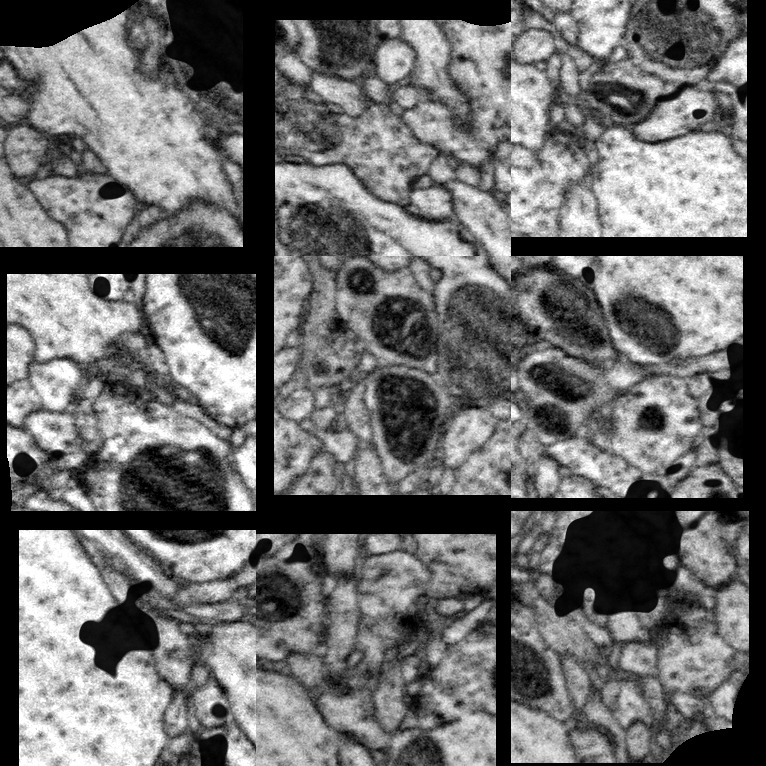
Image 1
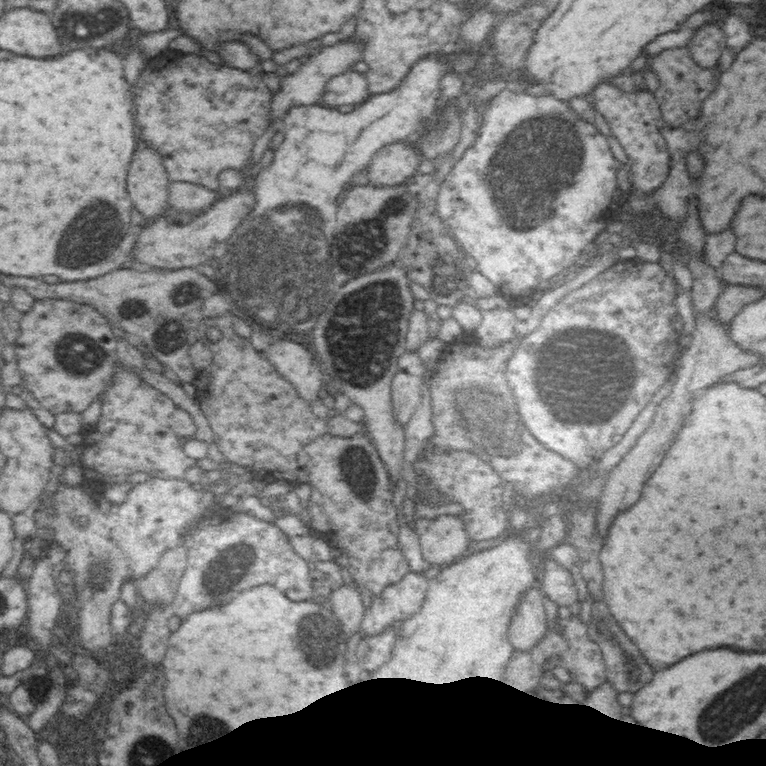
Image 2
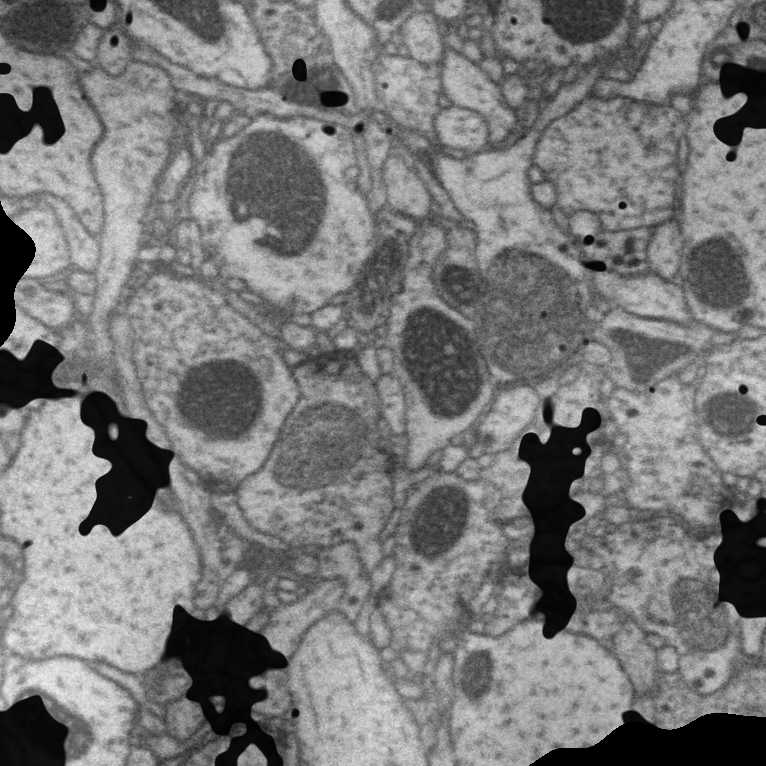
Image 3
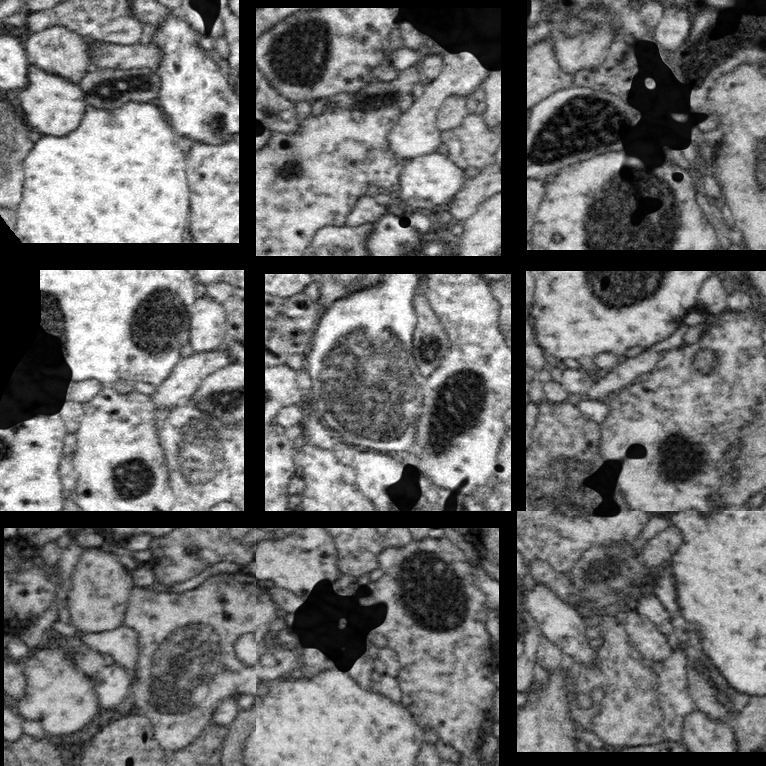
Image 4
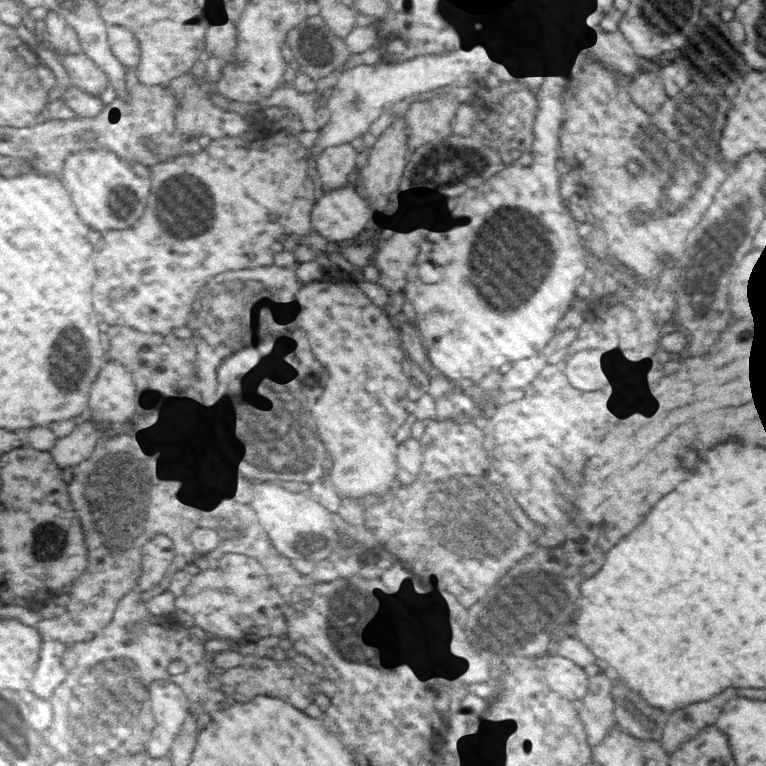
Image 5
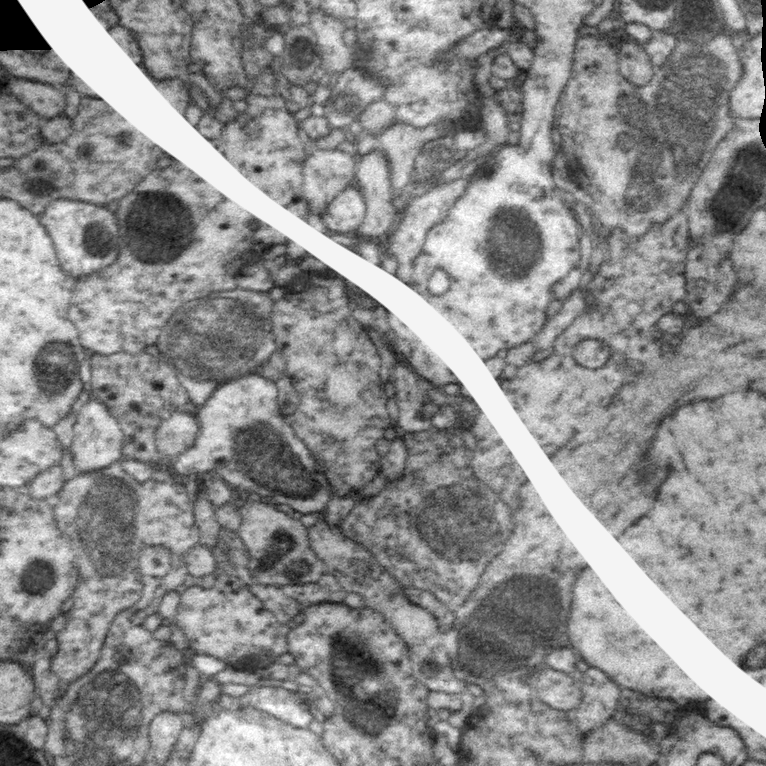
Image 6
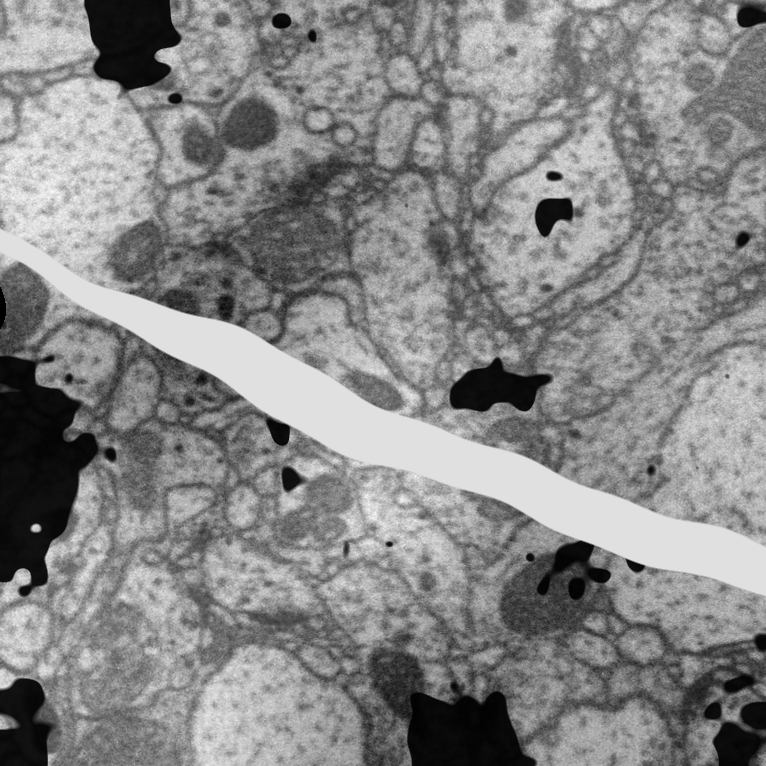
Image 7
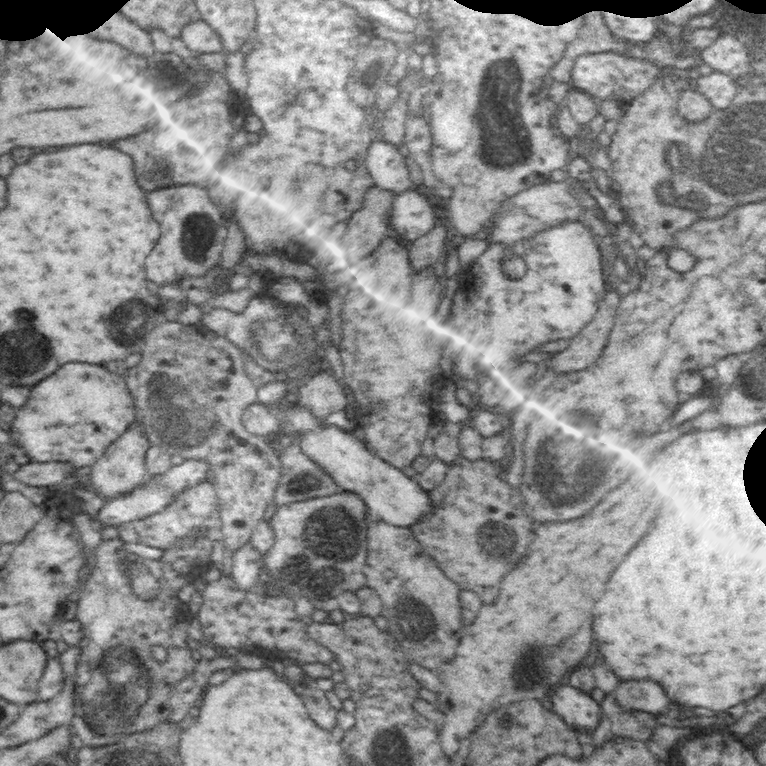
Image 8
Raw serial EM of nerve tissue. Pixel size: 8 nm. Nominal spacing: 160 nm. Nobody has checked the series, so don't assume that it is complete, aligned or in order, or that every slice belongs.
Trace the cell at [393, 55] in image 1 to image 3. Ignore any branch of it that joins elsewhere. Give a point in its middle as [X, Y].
[448, 3]

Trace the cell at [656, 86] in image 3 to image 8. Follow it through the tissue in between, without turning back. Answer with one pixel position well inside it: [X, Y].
[193, 235]

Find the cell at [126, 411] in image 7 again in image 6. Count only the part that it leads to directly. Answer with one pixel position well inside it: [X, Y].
[99, 439]

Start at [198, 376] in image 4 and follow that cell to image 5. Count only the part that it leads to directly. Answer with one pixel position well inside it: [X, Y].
[74, 449]

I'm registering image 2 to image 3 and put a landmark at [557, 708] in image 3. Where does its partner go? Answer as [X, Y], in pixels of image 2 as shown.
[239, 666]

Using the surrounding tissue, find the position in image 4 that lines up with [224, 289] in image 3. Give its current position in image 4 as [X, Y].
[674, 352]

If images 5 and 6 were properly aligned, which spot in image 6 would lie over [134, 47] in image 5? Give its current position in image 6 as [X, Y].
[128, 45]

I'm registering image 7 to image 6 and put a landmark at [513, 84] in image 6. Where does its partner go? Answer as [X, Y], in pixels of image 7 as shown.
[590, 47]

